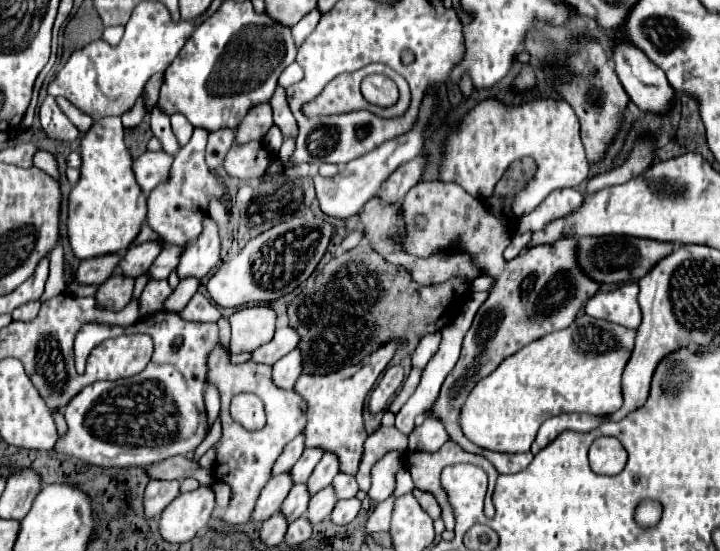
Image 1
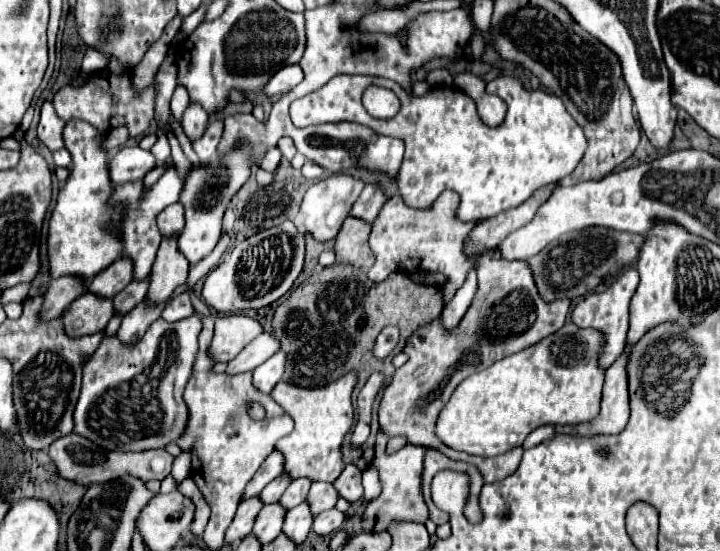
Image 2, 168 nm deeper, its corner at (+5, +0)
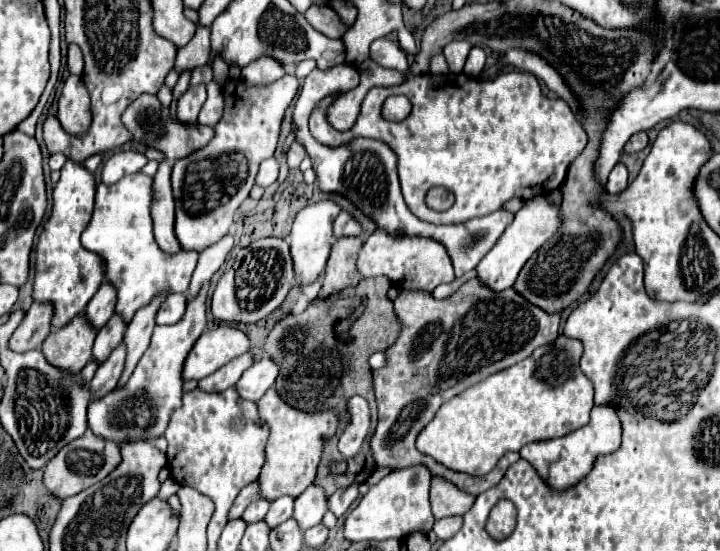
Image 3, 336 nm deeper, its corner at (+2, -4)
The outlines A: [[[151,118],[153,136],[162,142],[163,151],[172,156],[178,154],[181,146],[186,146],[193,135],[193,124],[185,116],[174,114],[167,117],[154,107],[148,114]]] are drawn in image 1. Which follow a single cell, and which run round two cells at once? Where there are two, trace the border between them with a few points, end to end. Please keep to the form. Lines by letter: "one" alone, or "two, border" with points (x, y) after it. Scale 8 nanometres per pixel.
A: two, border (170, 118), (172, 132), (181, 145)

